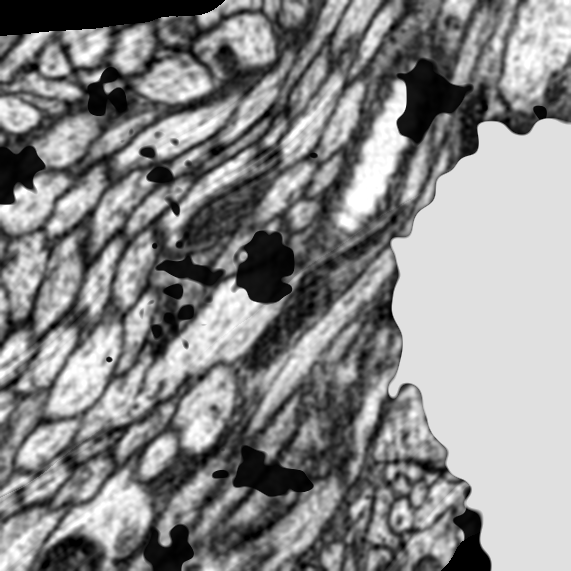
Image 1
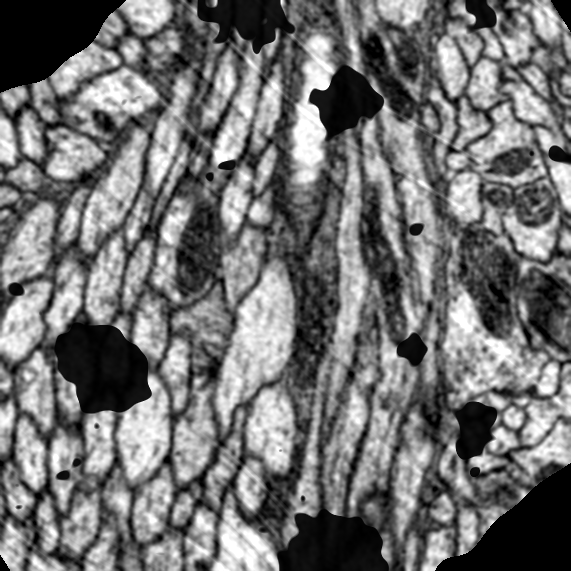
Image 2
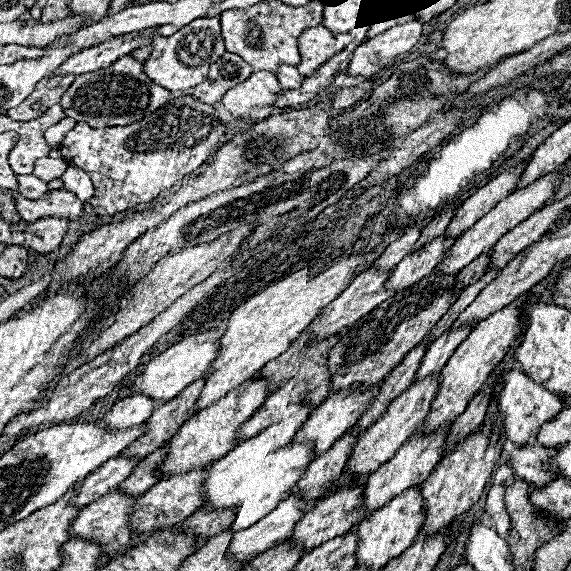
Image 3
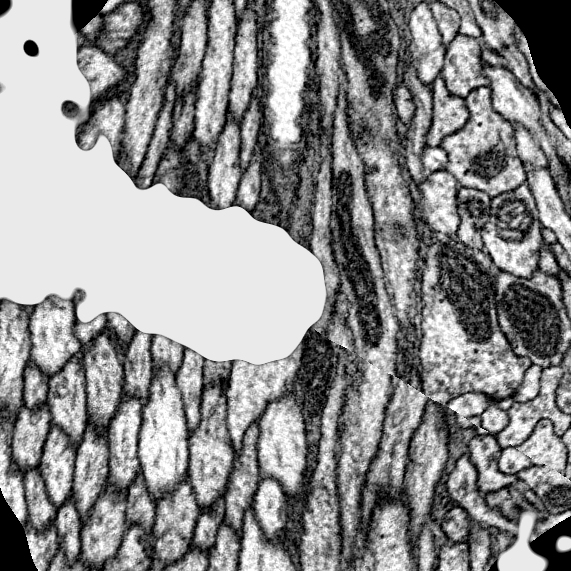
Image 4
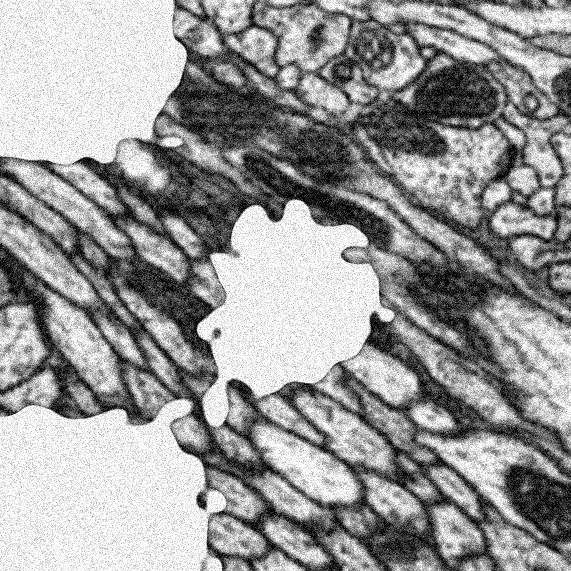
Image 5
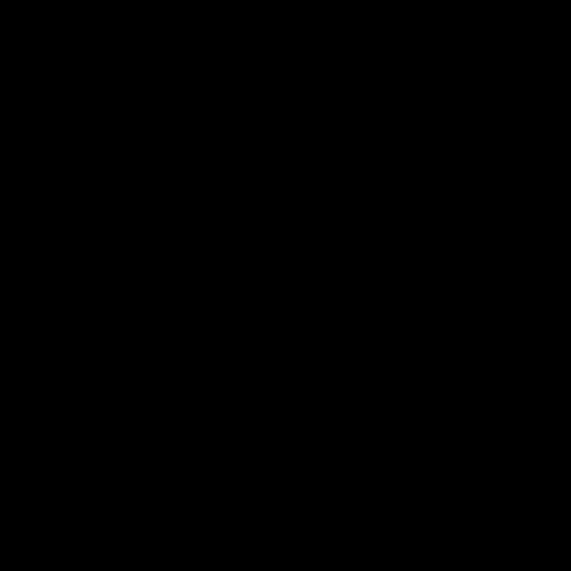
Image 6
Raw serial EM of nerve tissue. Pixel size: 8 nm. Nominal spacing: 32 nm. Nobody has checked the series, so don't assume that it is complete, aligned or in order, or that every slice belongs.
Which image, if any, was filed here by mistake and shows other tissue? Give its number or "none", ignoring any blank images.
none

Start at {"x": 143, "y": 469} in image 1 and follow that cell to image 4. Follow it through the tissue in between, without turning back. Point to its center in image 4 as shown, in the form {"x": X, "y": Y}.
{"x": 269, "y": 507}

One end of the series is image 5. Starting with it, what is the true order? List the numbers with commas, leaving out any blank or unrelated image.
5, 3, 4, 2, 1

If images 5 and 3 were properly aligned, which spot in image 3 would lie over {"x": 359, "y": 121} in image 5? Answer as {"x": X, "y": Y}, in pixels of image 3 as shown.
{"x": 214, "y": 121}

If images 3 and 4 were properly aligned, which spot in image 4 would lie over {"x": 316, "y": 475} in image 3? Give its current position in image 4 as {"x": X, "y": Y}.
{"x": 141, "y": 363}

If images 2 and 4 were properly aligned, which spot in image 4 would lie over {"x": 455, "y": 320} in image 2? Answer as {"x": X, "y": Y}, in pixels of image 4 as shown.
{"x": 433, "y": 325}

